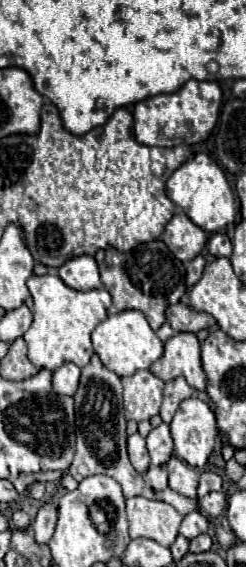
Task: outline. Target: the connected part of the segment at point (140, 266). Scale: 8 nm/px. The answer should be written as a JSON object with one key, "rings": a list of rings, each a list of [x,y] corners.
{"rings":[[[161,239],[145,243],[127,253],[107,249],[105,261],[99,265],[99,273],[103,289],[113,297],[113,309],[141,311],[147,317],[153,331],[157,331],[165,323],[165,307],[177,303],[181,295],[187,291],[185,267],[177,257],[173,257],[173,253]]]}

